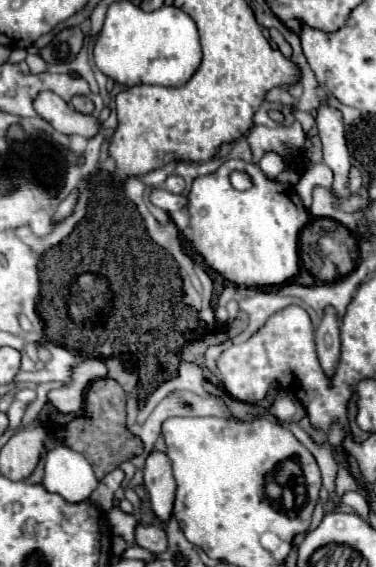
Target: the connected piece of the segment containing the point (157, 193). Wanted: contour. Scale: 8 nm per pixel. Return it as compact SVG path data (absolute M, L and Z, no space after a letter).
M154 187L154 189L152 189L150 201L152 201L156 207L164 209L166 213L172 213L172 211L176 211L176 209L186 207L186 199L184 199L182 195L174 195L174 193L170 193L170 191L166 191L166 189L160 189L160 187Z

